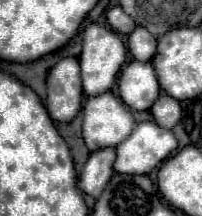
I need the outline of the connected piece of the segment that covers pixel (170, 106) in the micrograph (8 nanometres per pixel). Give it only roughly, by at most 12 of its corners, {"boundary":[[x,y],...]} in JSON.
{"boundary":[[166,93],[158,97],[150,111],[164,129],[182,117],[180,103]]}

